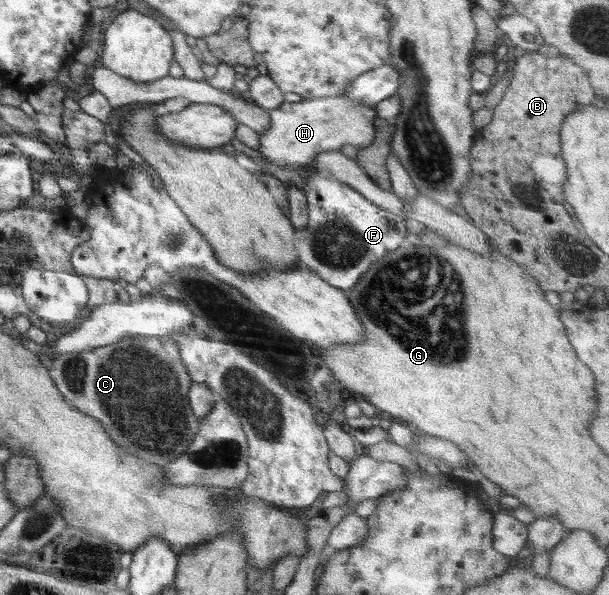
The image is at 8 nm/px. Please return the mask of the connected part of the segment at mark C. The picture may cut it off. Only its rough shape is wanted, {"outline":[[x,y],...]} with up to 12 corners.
{"outline":[[169,336],[58,354],[62,397],[166,467],[200,419]]}

